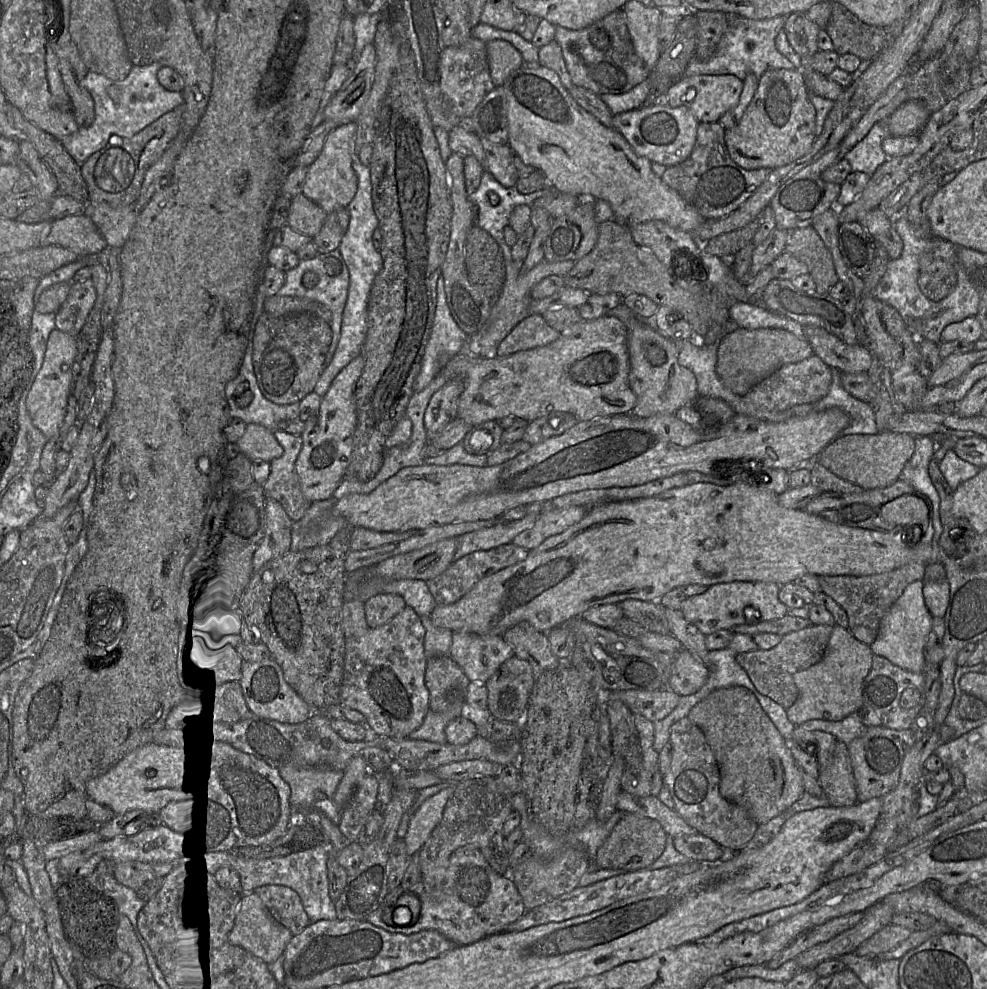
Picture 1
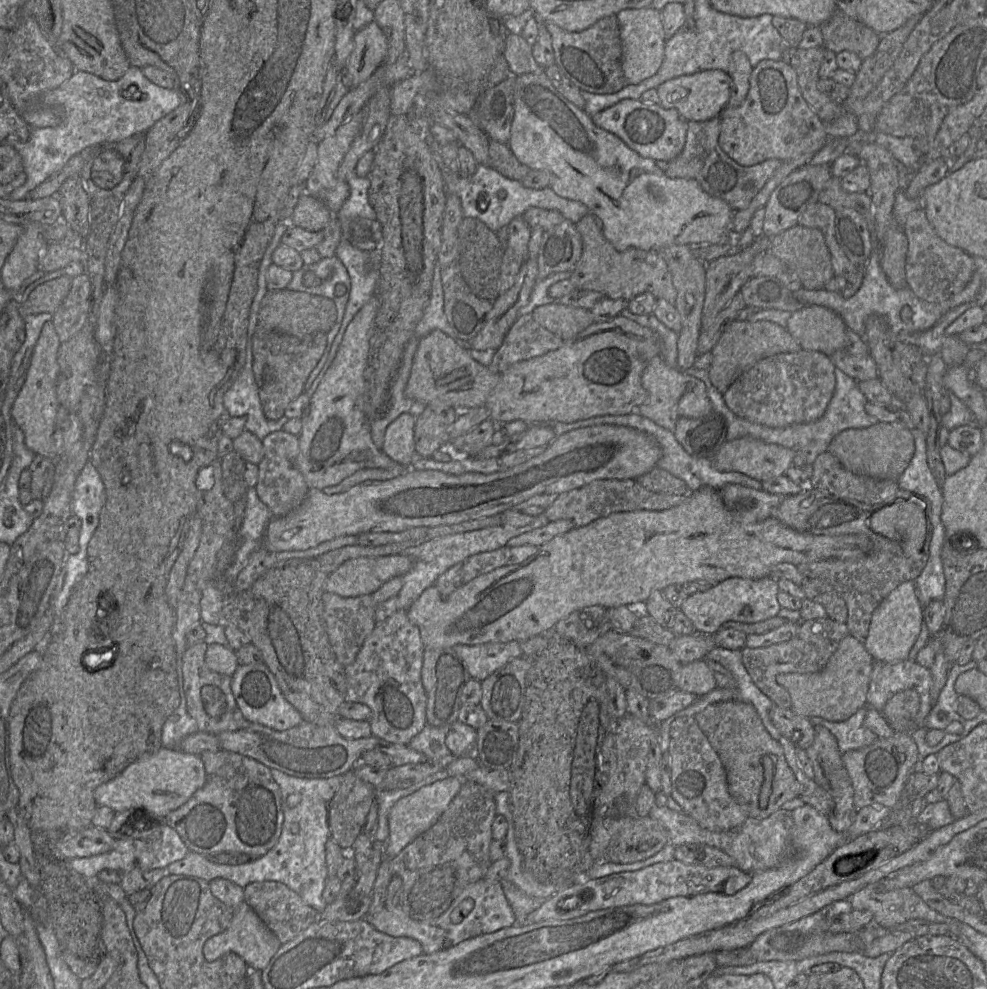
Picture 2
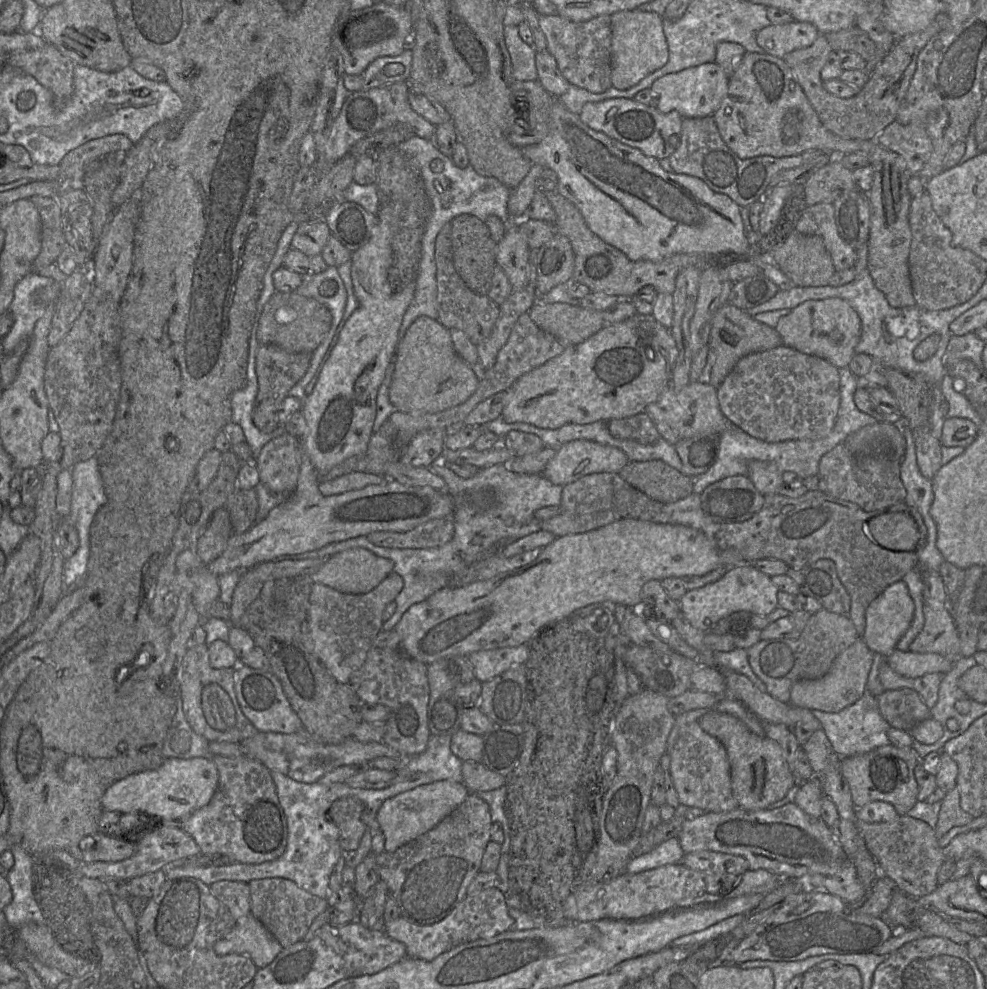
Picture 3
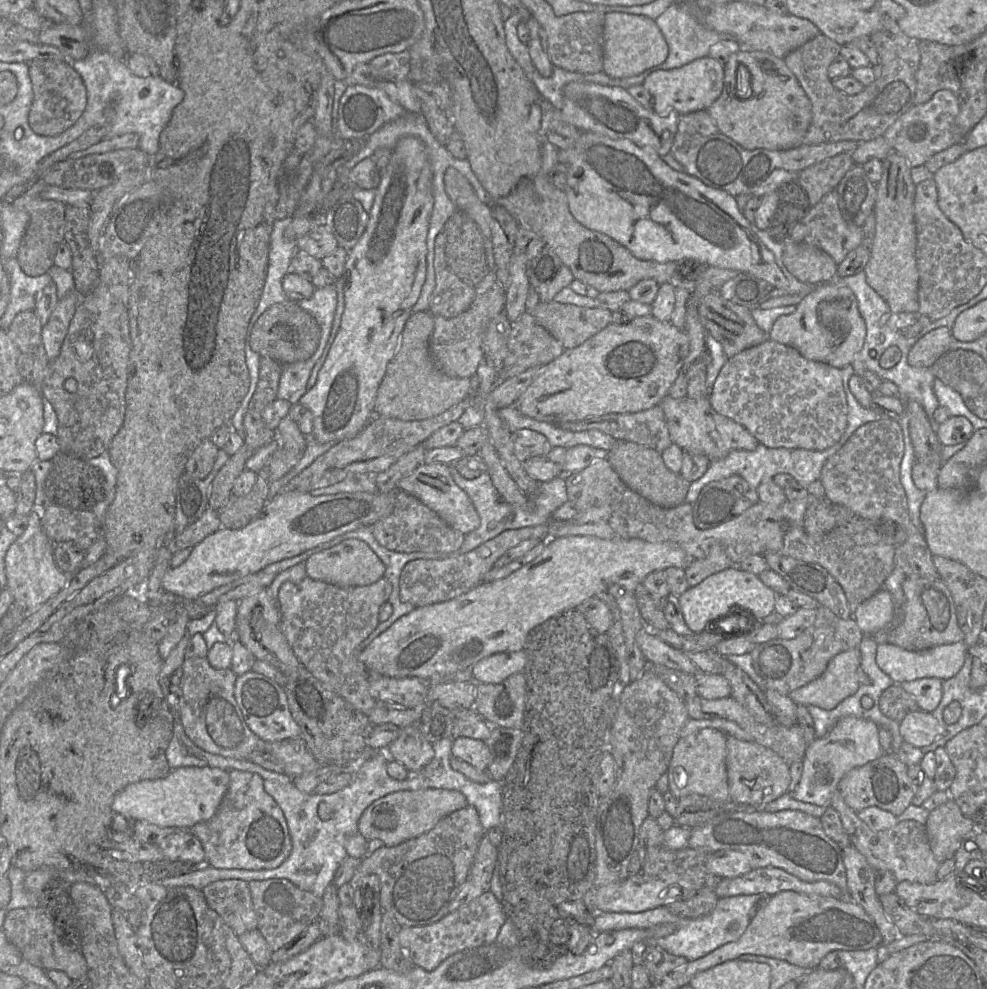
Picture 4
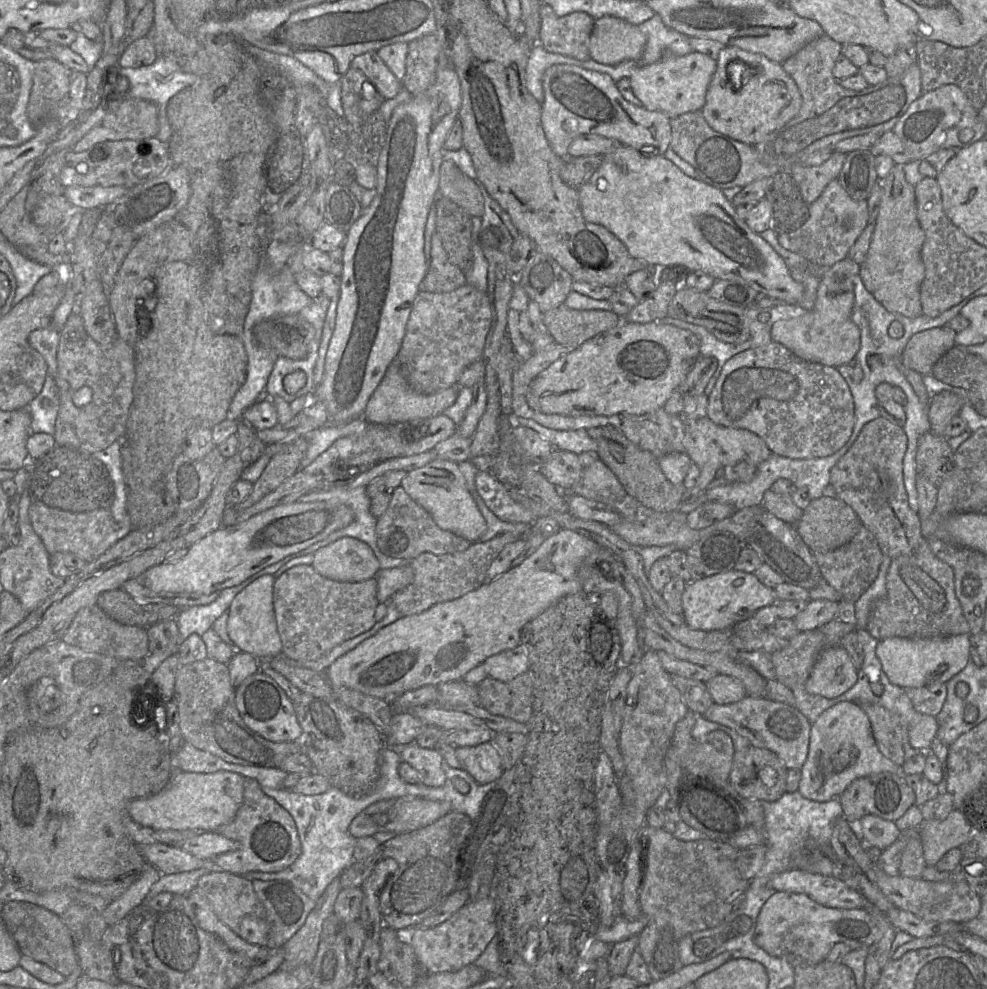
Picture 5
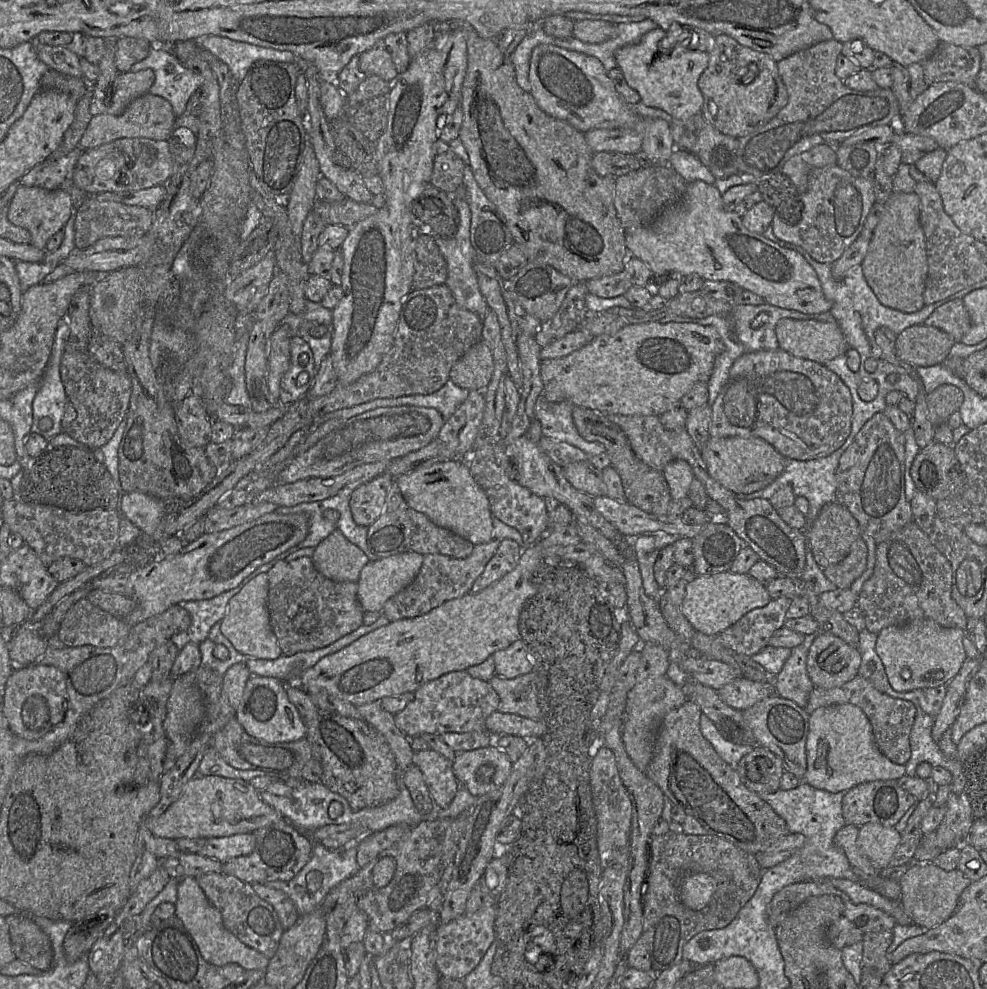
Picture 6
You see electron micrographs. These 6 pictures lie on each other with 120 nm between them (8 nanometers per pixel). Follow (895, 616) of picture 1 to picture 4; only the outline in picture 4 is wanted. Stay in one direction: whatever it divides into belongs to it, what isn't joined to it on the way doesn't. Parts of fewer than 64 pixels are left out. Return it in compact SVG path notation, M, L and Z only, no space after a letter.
M881 589L871 598L861 603L853 615L853 619L862 633L869 636L884 629L889 629L893 617L892 597L885 589Z

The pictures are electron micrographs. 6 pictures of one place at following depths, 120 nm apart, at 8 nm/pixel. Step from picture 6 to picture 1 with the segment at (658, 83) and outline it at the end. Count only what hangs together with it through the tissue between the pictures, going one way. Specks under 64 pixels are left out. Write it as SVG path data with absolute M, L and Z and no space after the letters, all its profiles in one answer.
M694 75L681 77L669 87L665 95L669 107L686 107L698 122L717 122L737 105L743 87L743 80L734 75Z

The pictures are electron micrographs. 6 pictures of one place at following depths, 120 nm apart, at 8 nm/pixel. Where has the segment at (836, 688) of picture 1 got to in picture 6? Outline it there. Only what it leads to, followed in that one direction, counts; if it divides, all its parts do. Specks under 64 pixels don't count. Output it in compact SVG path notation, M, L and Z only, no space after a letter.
M819 632L807 655L807 672L814 687L840 687L858 675L861 654L842 639Z

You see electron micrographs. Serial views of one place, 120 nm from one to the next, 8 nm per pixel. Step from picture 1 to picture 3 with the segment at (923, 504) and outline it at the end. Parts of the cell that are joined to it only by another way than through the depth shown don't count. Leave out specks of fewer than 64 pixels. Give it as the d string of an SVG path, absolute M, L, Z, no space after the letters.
M888 512L866 522L866 531L881 547L891 551L912 551L919 540L913 517L903 512Z

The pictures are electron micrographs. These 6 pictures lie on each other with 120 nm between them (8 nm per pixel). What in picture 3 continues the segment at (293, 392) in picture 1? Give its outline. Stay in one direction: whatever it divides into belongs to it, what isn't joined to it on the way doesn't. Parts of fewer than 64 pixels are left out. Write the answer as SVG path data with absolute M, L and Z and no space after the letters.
M259 344L255 357L258 391L252 409L252 421L263 433L270 433L278 426L277 409L289 395L290 389L304 376L311 360L311 353L291 353L273 345Z

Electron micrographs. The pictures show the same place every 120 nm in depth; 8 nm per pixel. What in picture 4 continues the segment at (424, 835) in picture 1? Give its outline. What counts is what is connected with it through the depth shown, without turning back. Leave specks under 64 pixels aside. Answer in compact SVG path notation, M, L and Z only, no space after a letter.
M428 788L397 791L366 808L358 821L358 832L367 841L379 839L384 846L393 847L430 831L442 818L467 805L466 797L457 790Z

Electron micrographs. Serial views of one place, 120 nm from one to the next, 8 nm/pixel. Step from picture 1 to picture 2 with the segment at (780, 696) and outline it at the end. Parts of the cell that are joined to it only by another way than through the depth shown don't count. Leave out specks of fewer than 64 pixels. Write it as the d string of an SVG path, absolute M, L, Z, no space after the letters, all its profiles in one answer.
M828 616L800 621L798 632L788 641L768 647L744 647L741 650L742 661L753 682L775 705L790 708L790 694L786 688L777 683L777 676L784 673L815 673L822 670L838 648L841 640L848 634L846 623L837 622Z

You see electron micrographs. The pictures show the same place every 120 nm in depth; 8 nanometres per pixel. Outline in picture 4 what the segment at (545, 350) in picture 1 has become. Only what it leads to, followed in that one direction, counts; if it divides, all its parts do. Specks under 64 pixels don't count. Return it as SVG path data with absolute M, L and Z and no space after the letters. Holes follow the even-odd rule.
M429 311L413 313L407 320L398 349L377 390L374 416L404 421L424 420L443 413L474 392L474 377L448 377L435 366L429 353L429 339L433 329L434 318ZM641 316L628 323L609 324L581 345L563 353L541 366L539 374L520 395L514 406L521 414L550 424L581 421L606 414L635 413L657 406L668 395L670 387L682 372L689 352L689 338L684 330L671 322Z

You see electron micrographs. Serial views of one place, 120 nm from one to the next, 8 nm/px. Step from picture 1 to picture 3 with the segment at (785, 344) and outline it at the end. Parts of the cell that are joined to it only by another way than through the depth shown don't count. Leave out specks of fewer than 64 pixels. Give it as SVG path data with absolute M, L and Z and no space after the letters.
M729 302L720 307L714 314L709 337L708 346L715 354L715 363L711 370L709 384L715 388L724 381L742 357L783 345L775 328L754 320L747 311L735 307Z

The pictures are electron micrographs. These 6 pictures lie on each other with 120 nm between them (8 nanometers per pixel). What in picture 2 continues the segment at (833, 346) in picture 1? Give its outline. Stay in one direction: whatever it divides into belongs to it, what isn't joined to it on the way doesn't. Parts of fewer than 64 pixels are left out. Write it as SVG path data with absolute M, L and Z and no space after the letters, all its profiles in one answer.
M845 348L836 351L830 356L836 368L859 381L879 378L878 368L872 356L853 356Z

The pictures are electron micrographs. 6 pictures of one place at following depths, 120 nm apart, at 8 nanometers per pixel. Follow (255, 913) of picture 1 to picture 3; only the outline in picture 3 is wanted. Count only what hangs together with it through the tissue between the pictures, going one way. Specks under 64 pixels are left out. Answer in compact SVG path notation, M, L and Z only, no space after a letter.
M249 914L238 920L213 949L218 956L231 953L246 955L260 969L269 965L283 947L260 921Z

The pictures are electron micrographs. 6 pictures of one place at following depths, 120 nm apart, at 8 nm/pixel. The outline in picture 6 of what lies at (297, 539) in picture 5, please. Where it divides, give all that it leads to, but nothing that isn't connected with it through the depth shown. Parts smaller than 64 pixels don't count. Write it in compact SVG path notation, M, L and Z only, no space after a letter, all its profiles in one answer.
M274 511L227 530L204 533L196 540L185 543L182 550L173 556L154 557L148 563L136 566L128 574L132 587L132 597L137 606L124 620L132 626L161 614L174 605L186 601L210 599L233 589L258 567L270 562L279 554L304 540L307 532L308 518L304 514L285 515Z

